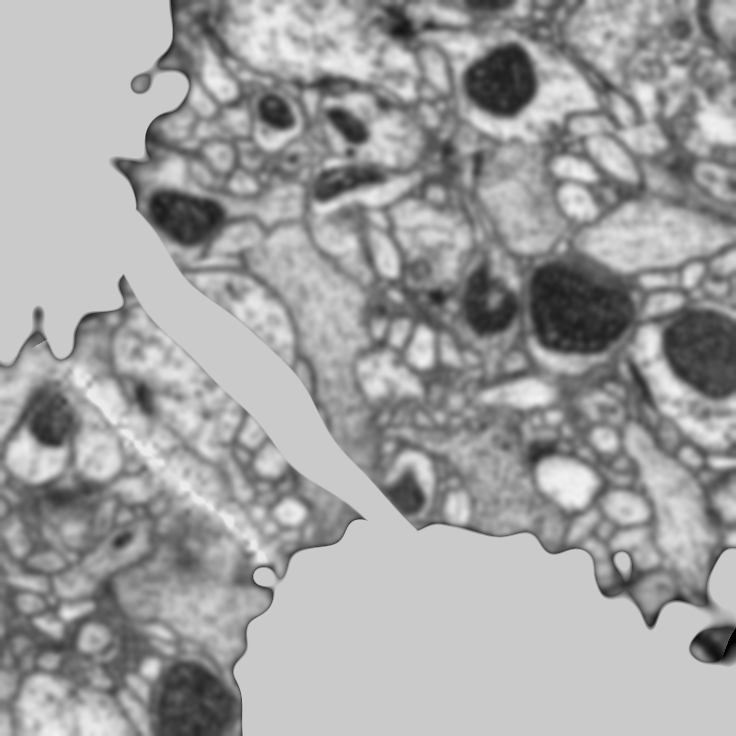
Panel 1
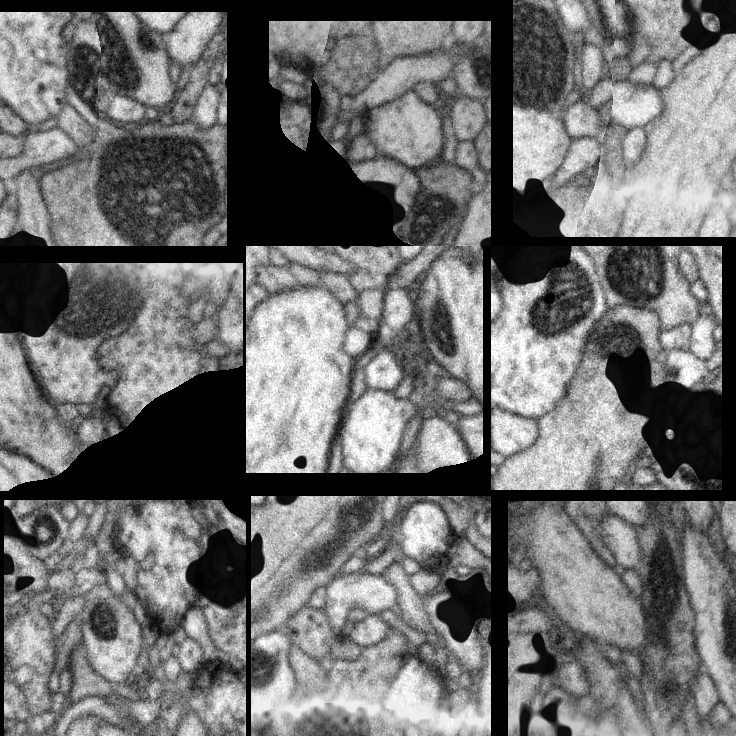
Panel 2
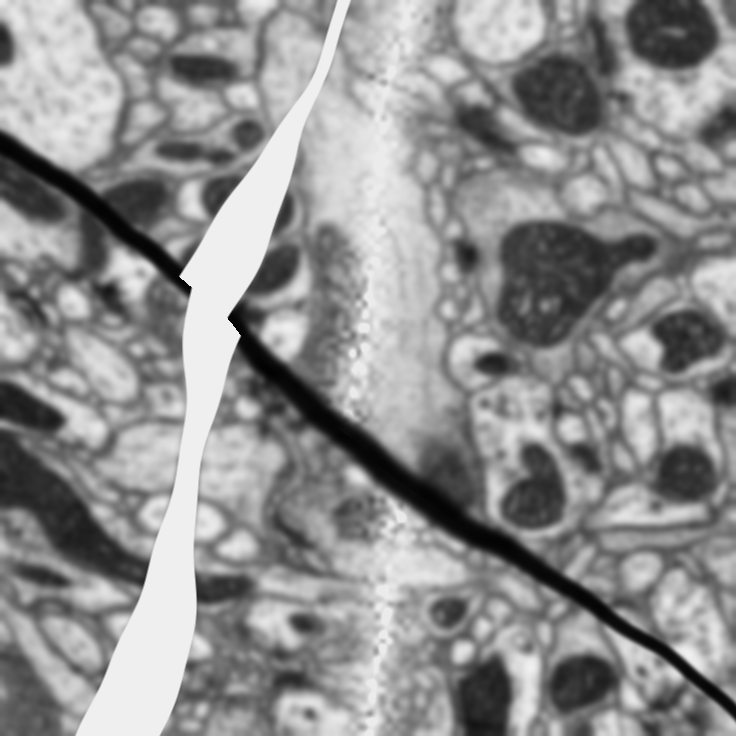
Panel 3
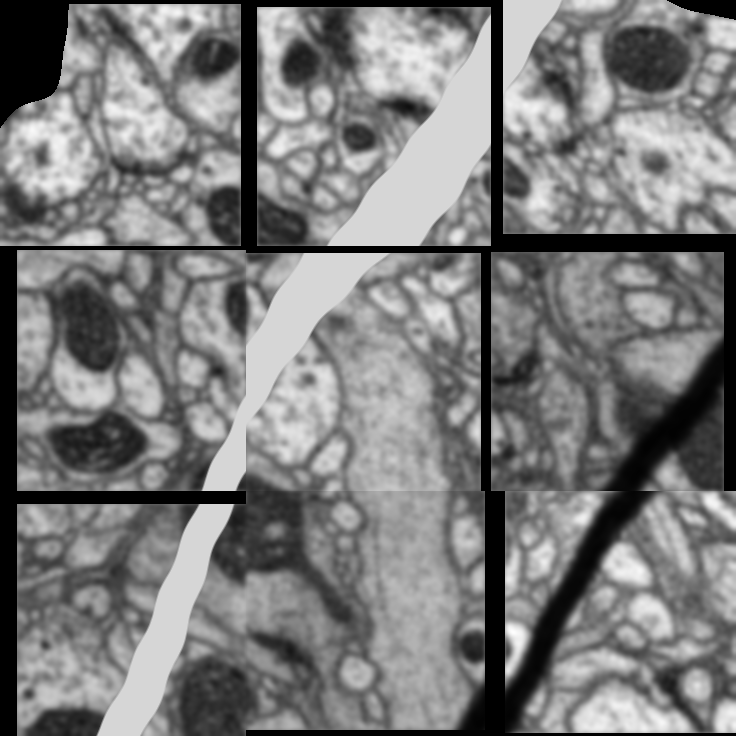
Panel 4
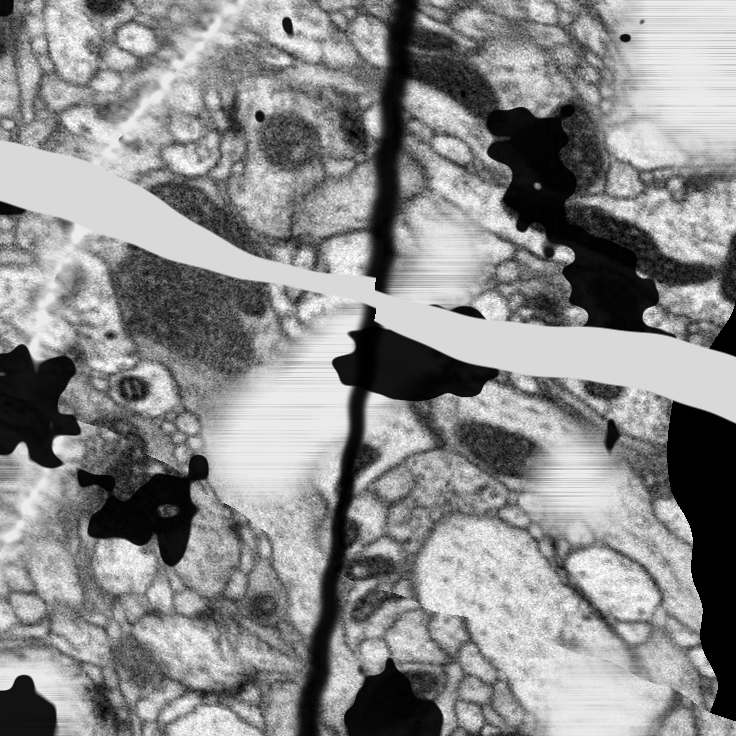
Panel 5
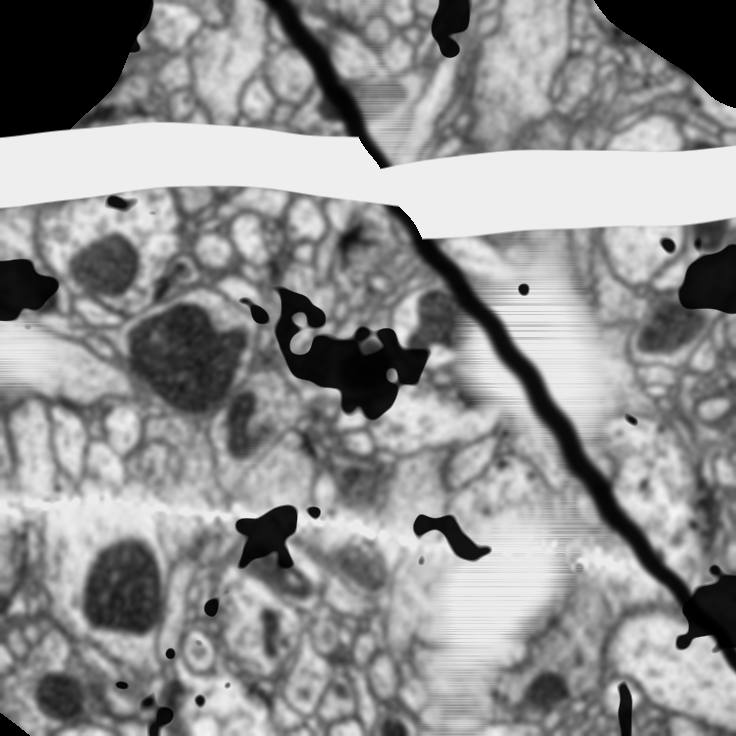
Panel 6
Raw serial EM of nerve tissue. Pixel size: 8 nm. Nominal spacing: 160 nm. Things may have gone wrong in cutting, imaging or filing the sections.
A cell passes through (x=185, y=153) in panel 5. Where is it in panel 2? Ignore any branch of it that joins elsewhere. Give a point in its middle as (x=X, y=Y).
(x=684, y=371)

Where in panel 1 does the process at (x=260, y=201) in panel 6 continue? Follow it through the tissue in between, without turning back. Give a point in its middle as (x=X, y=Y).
(x=583, y=524)

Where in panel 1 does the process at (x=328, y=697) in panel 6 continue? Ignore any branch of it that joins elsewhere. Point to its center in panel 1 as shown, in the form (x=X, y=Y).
(x=235, y=123)

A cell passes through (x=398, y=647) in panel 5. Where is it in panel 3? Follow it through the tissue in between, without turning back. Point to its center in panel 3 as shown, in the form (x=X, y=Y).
(x=196, y=107)

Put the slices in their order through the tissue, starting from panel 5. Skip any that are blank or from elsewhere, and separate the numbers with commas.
5, 3, 2, 4, 1, 6

